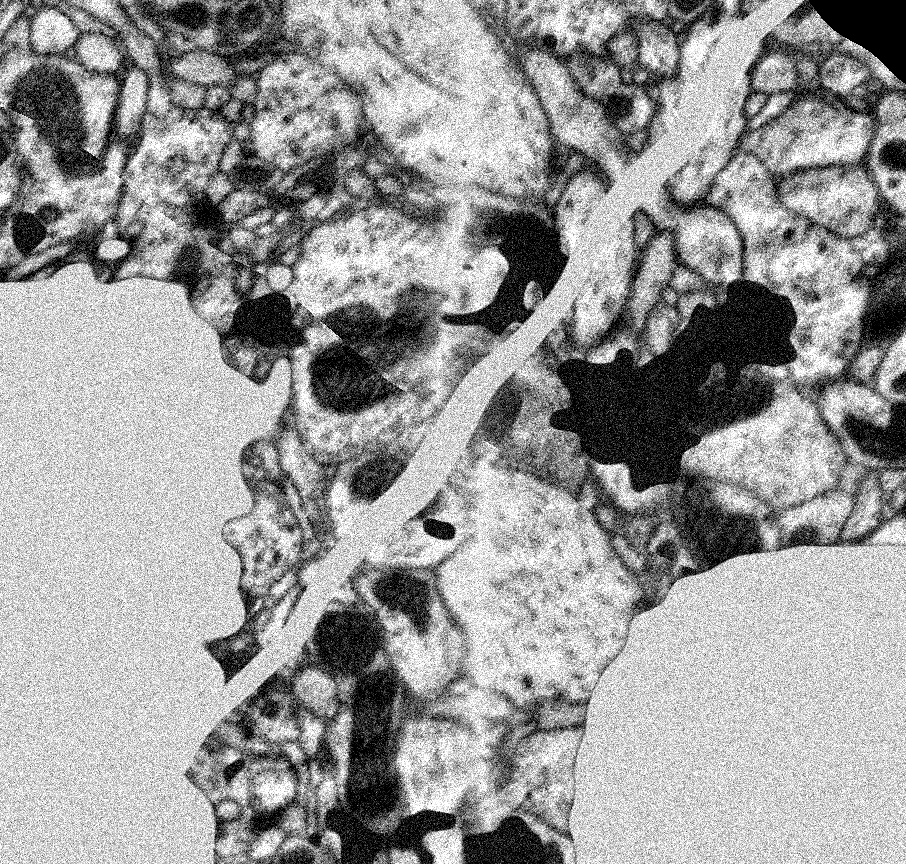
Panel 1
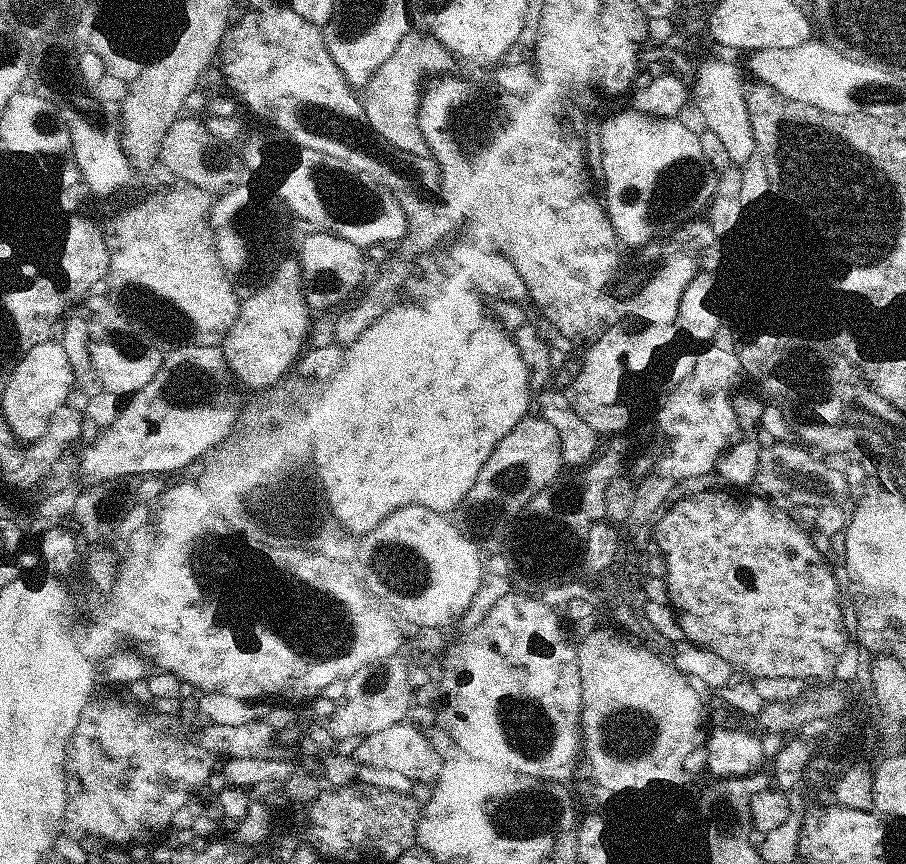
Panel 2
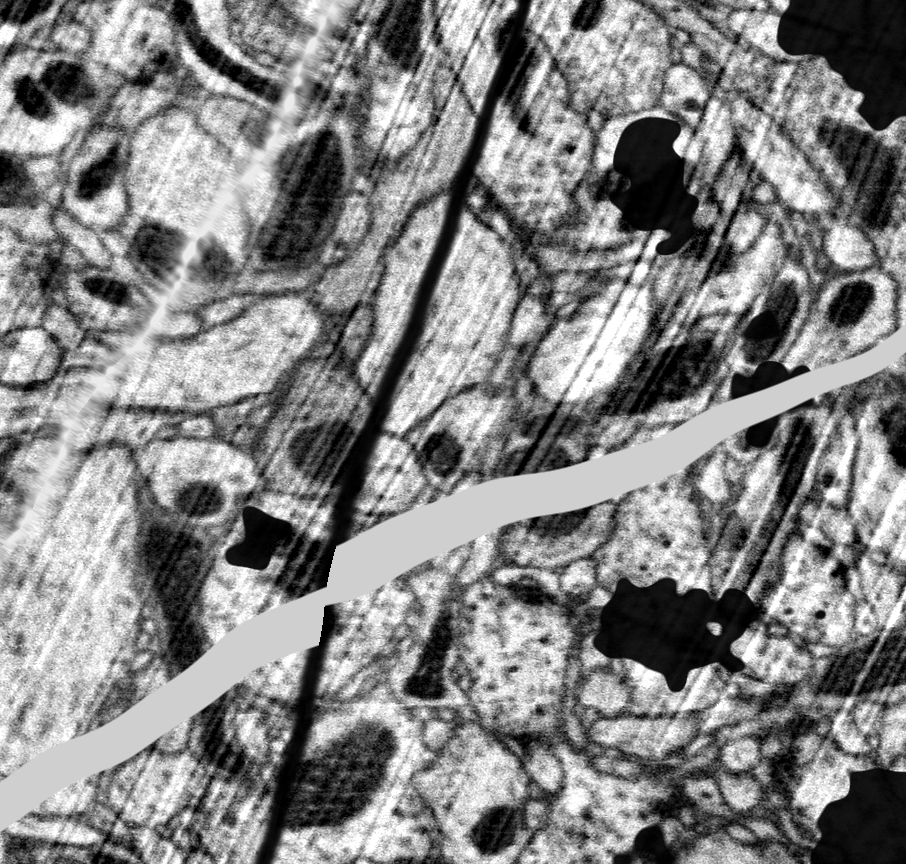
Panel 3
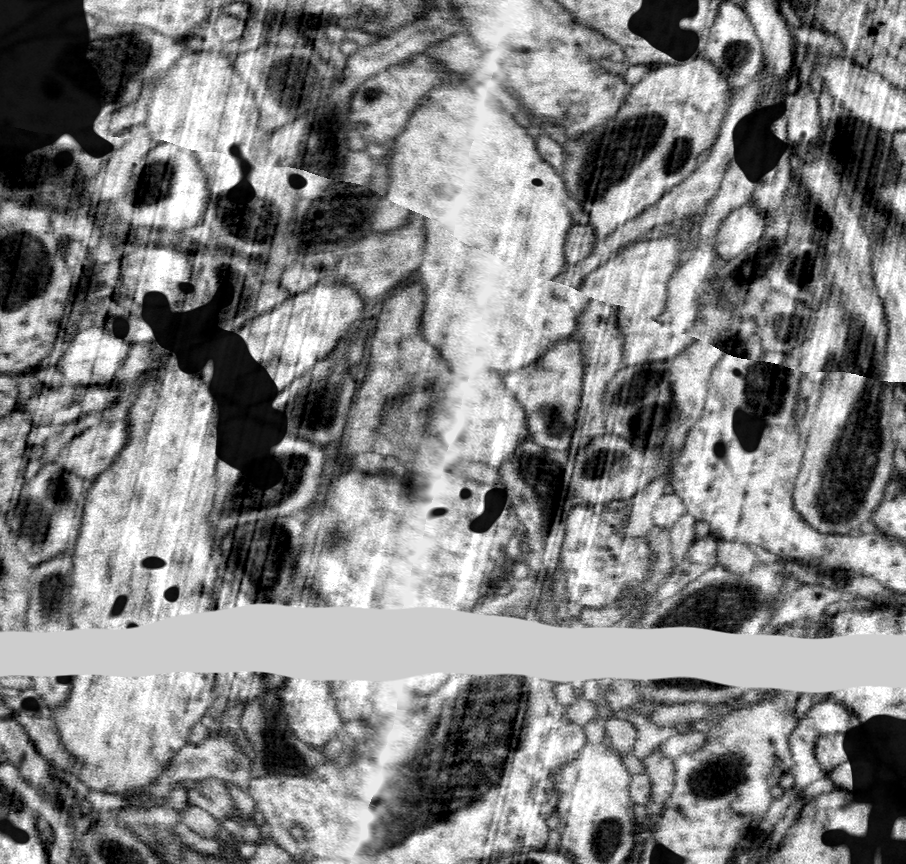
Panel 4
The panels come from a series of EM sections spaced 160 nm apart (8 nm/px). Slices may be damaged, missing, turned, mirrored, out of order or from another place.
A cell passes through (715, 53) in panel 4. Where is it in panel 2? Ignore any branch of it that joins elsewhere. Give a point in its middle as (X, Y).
(667, 95)

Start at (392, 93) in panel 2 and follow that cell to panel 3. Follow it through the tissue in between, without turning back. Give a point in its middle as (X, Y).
(447, 152)

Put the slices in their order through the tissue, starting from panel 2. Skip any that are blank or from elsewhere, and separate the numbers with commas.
2, 1, 3, 4

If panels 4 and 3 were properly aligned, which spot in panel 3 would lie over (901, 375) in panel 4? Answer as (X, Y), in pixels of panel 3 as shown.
(859, 485)

